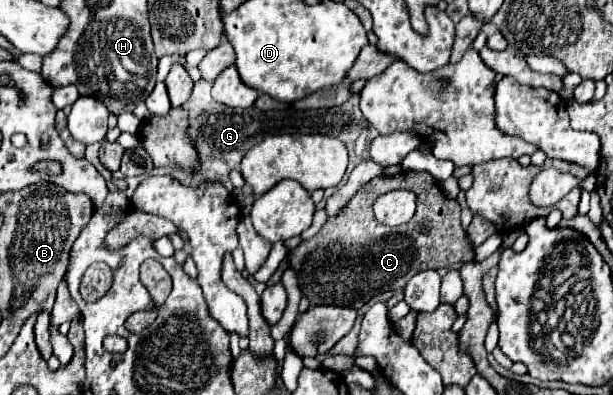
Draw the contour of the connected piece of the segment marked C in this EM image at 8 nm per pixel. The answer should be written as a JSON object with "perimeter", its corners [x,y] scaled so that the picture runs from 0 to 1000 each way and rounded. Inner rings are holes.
{"perimeter":[[[656,435],[643,451],[613,446],[610,456],[594,466],[581,486],[581,496],[568,511],[561,537],[555,537],[548,552],[538,552],[512,603],[493,608],[489,623],[480,628],[480,638],[473,643],[473,673],[486,689],[489,734],[493,734],[493,744],[502,744],[499,754],[506,759],[509,775],[564,775],[564,780],[587,785],[613,744],[623,744],[630,734],[656,734],[662,724],[662,714],[685,684],[698,684],[698,678],[718,684],[718,678],[737,673],[741,663],[763,663],[770,653],[773,653],[773,618],[767,618],[767,608],[760,608],[760,587],[750,572],[747,511],[734,506],[721,491],[721,481],[715,476],[715,456],[705,441]],[[646,476],[675,481],[675,491],[682,501],[682,532],[679,532],[672,562],[636,577],[636,572],[620,567],[610,552],[607,516],[620,491],[646,481]]]}

